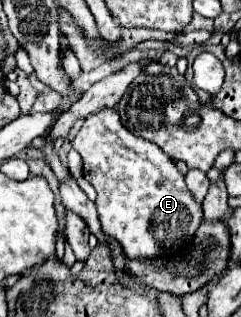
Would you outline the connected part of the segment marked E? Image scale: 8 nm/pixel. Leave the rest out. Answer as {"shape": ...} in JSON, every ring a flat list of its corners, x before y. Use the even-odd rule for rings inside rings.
{"shape":[[114,109,100,111,98,115,90,115,84,119,82,129,74,139,74,149,82,155,84,161,84,177,94,185,98,197,98,215,102,229,122,243,128,259,134,261,150,261,166,255,174,255,192,243,198,227,202,225,202,203,194,199,188,191,184,175,178,171,176,163,154,143,132,135,122,123]]}

